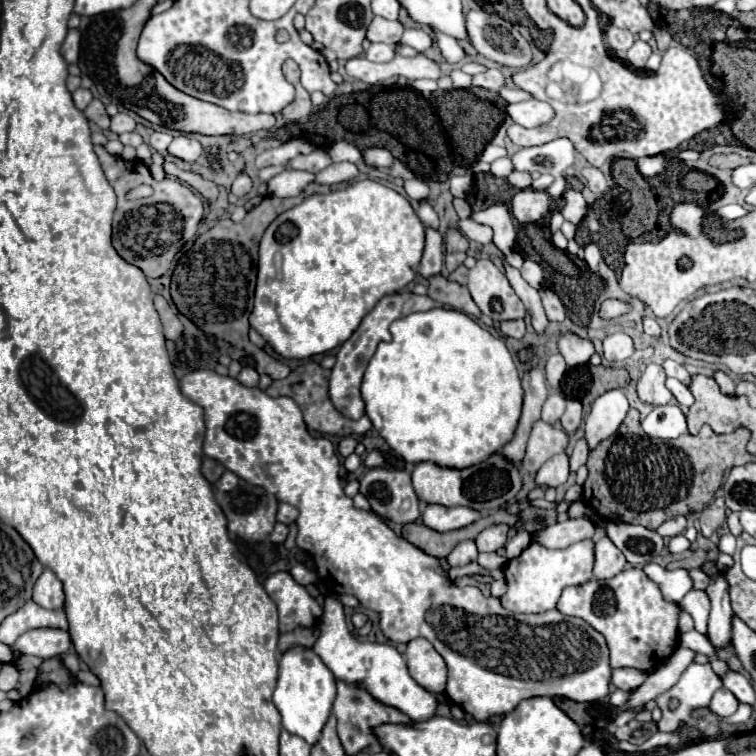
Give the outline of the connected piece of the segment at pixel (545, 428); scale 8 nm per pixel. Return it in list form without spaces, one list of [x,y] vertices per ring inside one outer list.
[[[537,421],[533,425],[533,431],[531,431],[531,437],[527,443],[523,467],[531,473],[537,473],[539,467],[547,459],[567,451],[567,445],[569,445],[569,435],[563,429],[543,423],[543,421]]]

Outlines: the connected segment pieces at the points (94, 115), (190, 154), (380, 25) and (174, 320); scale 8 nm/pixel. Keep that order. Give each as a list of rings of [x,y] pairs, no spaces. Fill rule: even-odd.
[[[93,99],[83,113],[85,113],[85,117],[89,121],[95,121],[99,125],[99,129],[103,129],[103,131],[109,129],[109,115],[105,113],[105,107],[103,107],[103,103],[99,99]]]
[[[179,135],[179,137],[175,137],[171,141],[169,153],[175,155],[175,157],[179,157],[179,159],[183,159],[183,161],[187,161],[187,163],[195,163],[199,159],[199,155],[203,153],[203,149],[201,149],[199,141],[189,139],[185,135]]]
[[[375,17],[367,29],[367,39],[369,41],[381,41],[381,43],[389,43],[395,45],[399,43],[403,35],[403,27],[399,21],[389,21],[383,17]]]
[[[155,295],[155,309],[157,309],[157,313],[159,313],[161,321],[163,321],[165,337],[175,341],[175,339],[181,335],[183,325],[181,325],[181,321],[179,321],[179,317],[171,311],[171,307],[169,307],[169,303],[165,301],[163,295]]]

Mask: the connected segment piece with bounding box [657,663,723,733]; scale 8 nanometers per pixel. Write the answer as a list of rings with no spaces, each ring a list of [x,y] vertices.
[[[691,663],[683,671],[681,679],[657,699],[657,707],[663,713],[661,723],[657,725],[659,731],[671,733],[677,731],[681,723],[689,723],[691,713],[707,707],[719,687],[723,687],[723,681],[711,665]]]

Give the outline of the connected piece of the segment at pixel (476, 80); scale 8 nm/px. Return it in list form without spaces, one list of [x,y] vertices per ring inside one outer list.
[[[487,69],[487,71],[473,77],[473,85],[489,89],[489,91],[499,91],[499,87],[503,83],[505,83],[505,79],[503,79],[503,73],[499,69]]]

